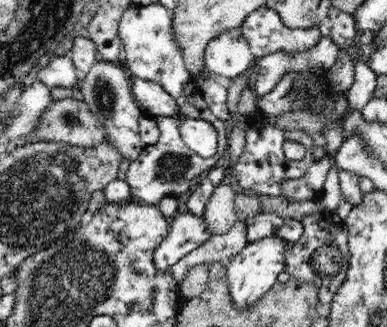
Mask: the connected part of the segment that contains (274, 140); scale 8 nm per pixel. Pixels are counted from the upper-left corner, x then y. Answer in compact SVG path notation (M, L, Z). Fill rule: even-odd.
M259 109L255 114L249 116L246 128L245 148L237 165L233 167L233 175L237 177L239 186L247 191L248 195L282 197L279 191L279 182L283 178L298 178L305 175L305 172L313 163L313 150L307 150L306 156L302 161L289 160L283 153L283 143L286 140L303 142L307 146L307 133L303 130L283 130L275 123L269 121L269 117Z

